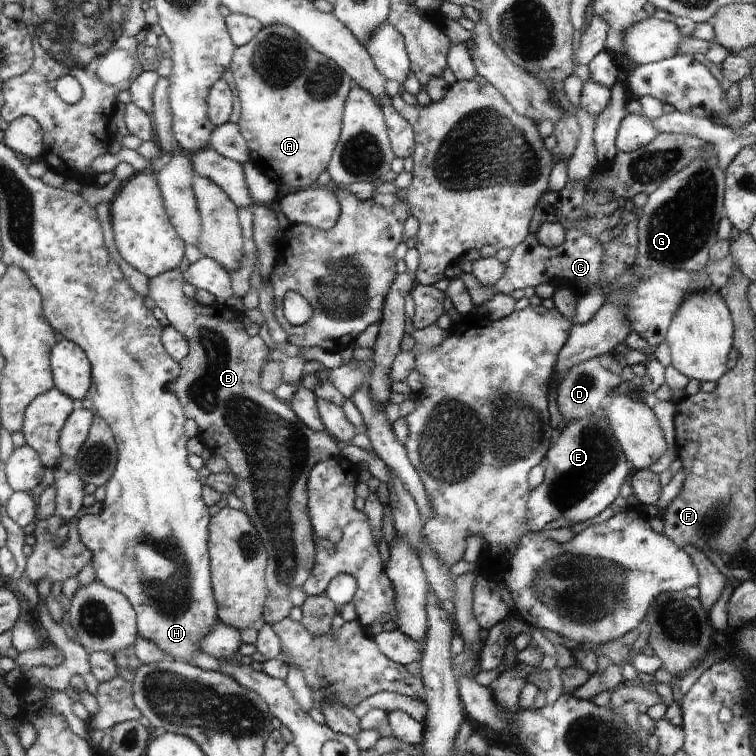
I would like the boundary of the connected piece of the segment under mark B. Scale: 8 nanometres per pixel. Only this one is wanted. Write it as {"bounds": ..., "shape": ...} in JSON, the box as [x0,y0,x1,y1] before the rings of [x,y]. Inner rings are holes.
{"bounds":[147,268,341,625],"shape":[[[179,268],[151,278],[148,284],[150,290],[147,296],[154,300],[166,323],[176,328],[188,345],[188,354],[179,362],[180,376],[173,382],[171,389],[184,406],[184,414],[198,424],[199,437],[203,444],[228,462],[238,484],[234,494],[244,503],[246,516],[260,529],[263,543],[267,545],[268,598],[265,622],[273,625],[289,617],[293,607],[289,599],[290,590],[303,586],[316,568],[315,530],[308,512],[308,476],[316,464],[340,454],[341,443],[328,431],[316,432],[315,429],[308,428],[284,400],[278,399],[272,392],[264,392],[262,384],[258,384],[262,364],[268,356],[268,348],[260,334],[250,338],[244,332],[242,316],[245,314],[242,309],[238,309],[233,303],[220,301],[210,306],[202,306],[195,298],[186,298],[182,286],[184,278]]]}

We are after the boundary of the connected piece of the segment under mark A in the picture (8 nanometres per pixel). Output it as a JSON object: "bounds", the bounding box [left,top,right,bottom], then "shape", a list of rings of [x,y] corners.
{"bounds":[230,24,354,192],"shape":[[[282,24],[263,26],[248,44],[236,47],[230,68],[242,107],[238,126],[248,143],[248,162],[278,187],[286,186],[289,192],[317,185],[316,179],[330,166],[342,134],[343,111],[354,86],[351,77],[335,61],[312,48],[304,37]]]}

